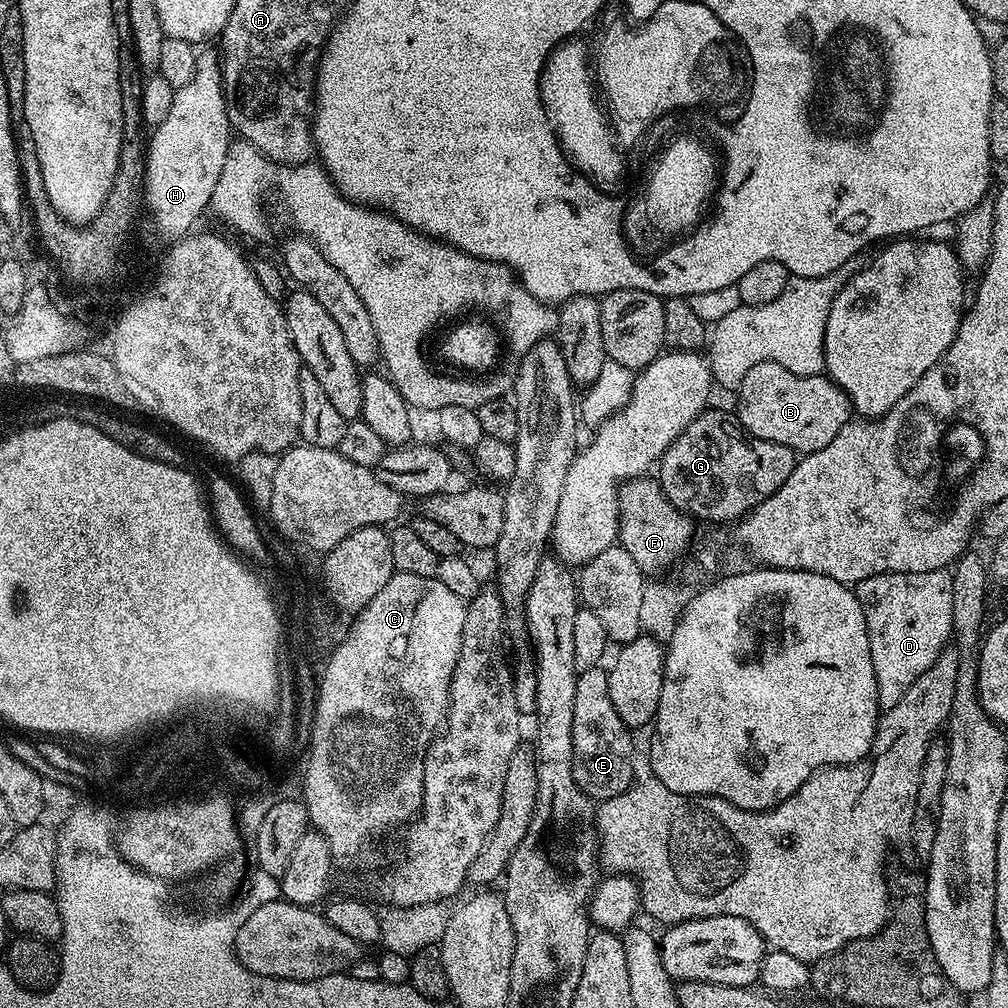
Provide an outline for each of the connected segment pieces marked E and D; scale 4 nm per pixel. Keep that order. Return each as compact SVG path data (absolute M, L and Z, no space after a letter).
M597 666L579 673L574 686L572 776L593 802L609 800L632 787L632 736L622 718L618 718L618 710L614 710L607 671Z
M943 568L929 572L883 572L862 578L854 591L866 618L880 707L892 708L916 679L934 666L938 654L949 643L954 610L952 573Z

